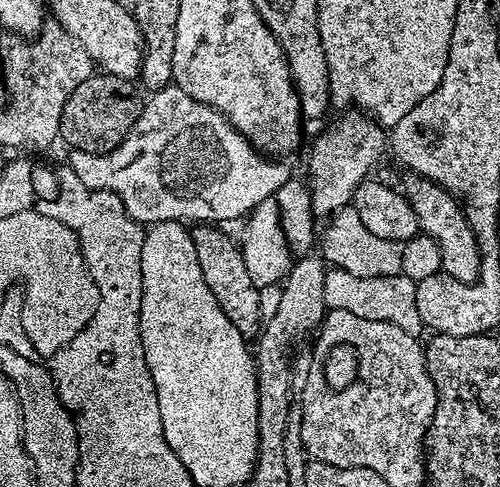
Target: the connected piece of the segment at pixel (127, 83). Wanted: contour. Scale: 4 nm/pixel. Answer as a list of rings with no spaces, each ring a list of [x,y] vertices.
[[[103,71],[93,72],[92,77],[86,79],[86,83],[82,83],[82,87],[78,87],[78,91],[74,91],[74,95],[70,95],[70,99],[66,103],[64,114],[62,115],[62,123],[60,124],[62,141],[68,144],[67,148],[69,150],[77,149],[87,153],[109,153],[114,151],[114,147],[118,147],[124,142],[126,135],[140,117],[142,96],[140,97],[139,92],[141,93],[141,90],[135,80],[116,77]]]

